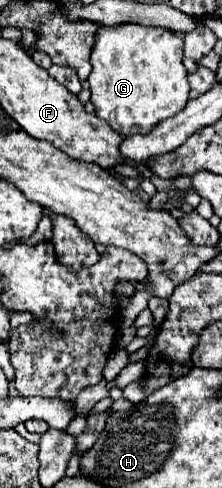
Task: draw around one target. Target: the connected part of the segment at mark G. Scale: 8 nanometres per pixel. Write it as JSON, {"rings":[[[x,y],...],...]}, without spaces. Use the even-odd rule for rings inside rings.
{"rings":[[[122,23],[114,27],[100,25],[100,29],[96,31],[92,53],[90,53],[92,73],[88,77],[90,91],[92,91],[90,101],[96,107],[96,115],[104,119],[122,137],[134,135],[134,133],[148,133],[162,119],[176,115],[180,109],[184,109],[188,101],[188,91],[190,91],[188,71],[182,59],[184,59],[184,39],[178,37],[172,29],[146,27],[138,23]]]}

